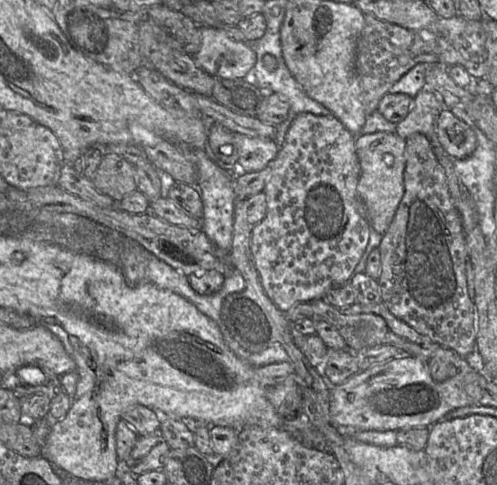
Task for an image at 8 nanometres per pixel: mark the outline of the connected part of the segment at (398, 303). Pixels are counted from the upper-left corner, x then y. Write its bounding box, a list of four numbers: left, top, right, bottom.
[376,133,477,358]

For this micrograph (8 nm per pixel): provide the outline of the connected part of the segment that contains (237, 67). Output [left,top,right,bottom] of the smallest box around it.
[193,27,257,77]

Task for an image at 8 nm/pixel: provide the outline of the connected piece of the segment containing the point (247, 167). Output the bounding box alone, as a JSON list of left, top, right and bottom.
[234,133,279,172]

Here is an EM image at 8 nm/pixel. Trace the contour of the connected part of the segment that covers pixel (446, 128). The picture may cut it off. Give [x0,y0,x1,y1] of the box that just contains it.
[436,108,476,158]

